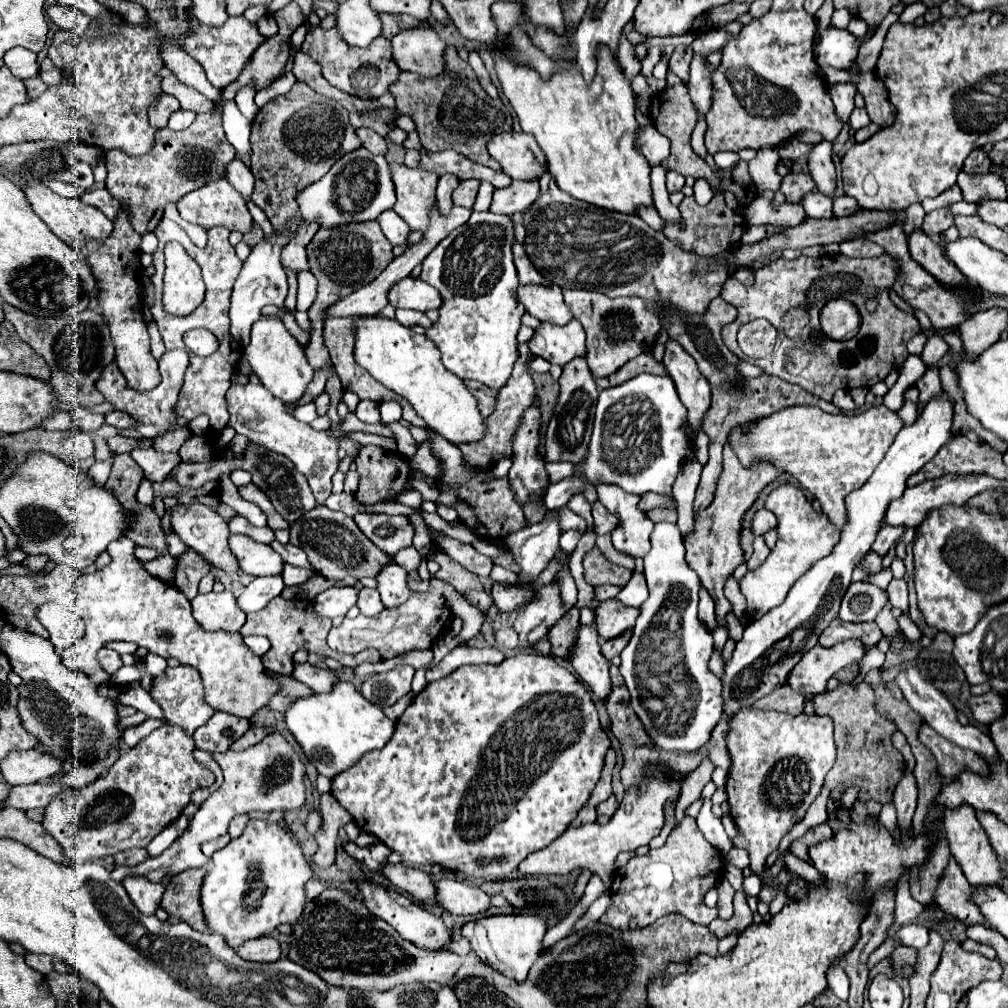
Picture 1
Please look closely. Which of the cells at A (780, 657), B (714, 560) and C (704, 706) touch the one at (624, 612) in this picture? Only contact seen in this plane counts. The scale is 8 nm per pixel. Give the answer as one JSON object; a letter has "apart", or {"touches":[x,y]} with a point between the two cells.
{"A":"apart","B":"apart","C":{"touches":[636,618]}}

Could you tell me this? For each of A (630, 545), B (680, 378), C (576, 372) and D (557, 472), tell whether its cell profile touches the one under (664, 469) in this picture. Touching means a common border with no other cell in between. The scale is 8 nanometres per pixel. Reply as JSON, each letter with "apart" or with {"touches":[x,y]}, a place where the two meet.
{"A":{"touches":[619,487]},"B":{"touches":[680,398]},"C":{"touches":[593,424]},"D":{"touches":[565,477]}}

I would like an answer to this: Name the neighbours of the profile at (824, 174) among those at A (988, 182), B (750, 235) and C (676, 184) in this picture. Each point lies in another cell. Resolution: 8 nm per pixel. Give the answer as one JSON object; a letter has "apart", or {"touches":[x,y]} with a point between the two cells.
{"A":"apart","B":"apart","C":"apart"}

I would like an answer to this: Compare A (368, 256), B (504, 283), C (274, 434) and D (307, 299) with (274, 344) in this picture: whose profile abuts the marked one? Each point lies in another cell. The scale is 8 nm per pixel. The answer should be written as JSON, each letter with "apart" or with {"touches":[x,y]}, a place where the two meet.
{"A":{"touches":[308,360]},"B":"apart","C":{"touches":[271,393]},"D":"apart"}

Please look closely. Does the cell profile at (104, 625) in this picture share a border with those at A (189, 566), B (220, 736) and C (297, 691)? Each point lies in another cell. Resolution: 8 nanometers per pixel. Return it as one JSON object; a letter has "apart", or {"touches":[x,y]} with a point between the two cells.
{"A":{"touches":[181,591]},"B":{"touches":[233,714]},"C":{"touches":[277,691]}}

